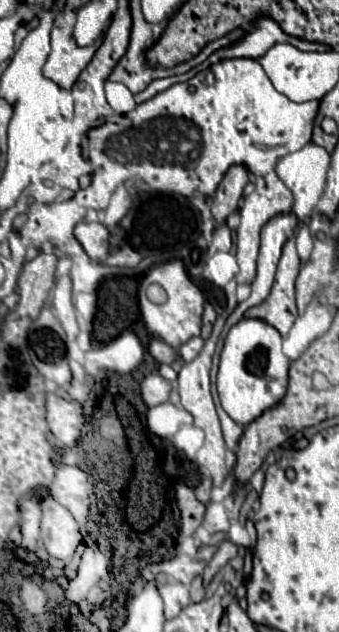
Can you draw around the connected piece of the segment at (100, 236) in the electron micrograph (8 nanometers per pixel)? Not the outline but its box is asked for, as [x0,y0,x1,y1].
[74,221,110,263]

